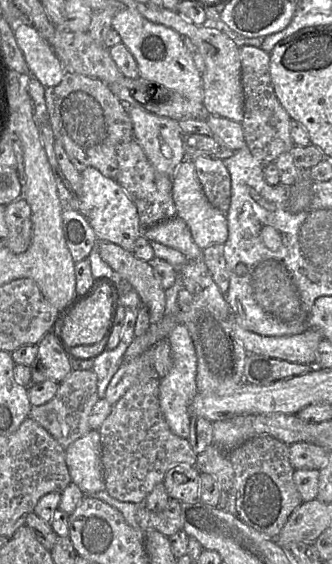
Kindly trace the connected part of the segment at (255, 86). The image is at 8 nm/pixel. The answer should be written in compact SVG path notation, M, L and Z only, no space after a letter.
M253 46L239 47L241 60L241 83L244 94L244 114L240 122L244 140L251 154L267 165L283 153L288 153L294 143L290 136L291 118L280 104L269 72L270 54Z

